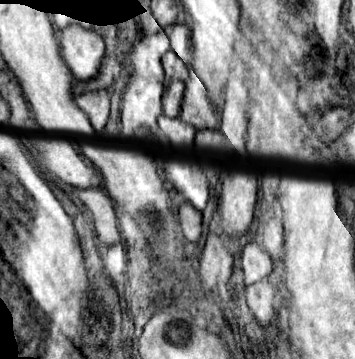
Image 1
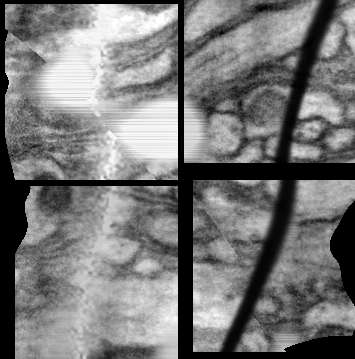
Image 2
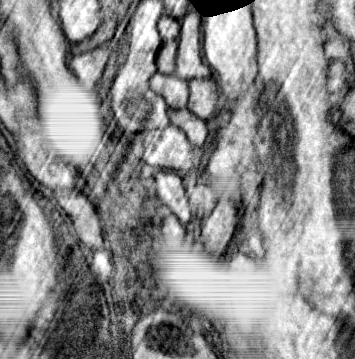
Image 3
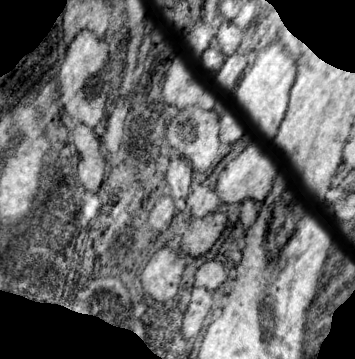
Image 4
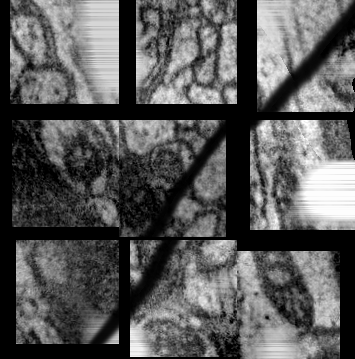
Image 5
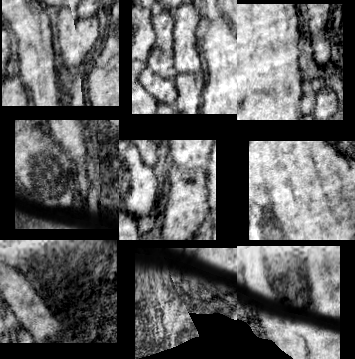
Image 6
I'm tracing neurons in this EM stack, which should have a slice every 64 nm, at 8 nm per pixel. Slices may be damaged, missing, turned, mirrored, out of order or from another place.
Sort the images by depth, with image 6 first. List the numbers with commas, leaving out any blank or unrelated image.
6, 5, 4, 3, 2, 1

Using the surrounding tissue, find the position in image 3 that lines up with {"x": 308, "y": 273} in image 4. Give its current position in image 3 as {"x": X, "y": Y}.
{"x": 328, "y": 222}

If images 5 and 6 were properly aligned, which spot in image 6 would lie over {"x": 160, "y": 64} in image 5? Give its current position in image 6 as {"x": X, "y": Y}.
{"x": 99, "y": 43}

